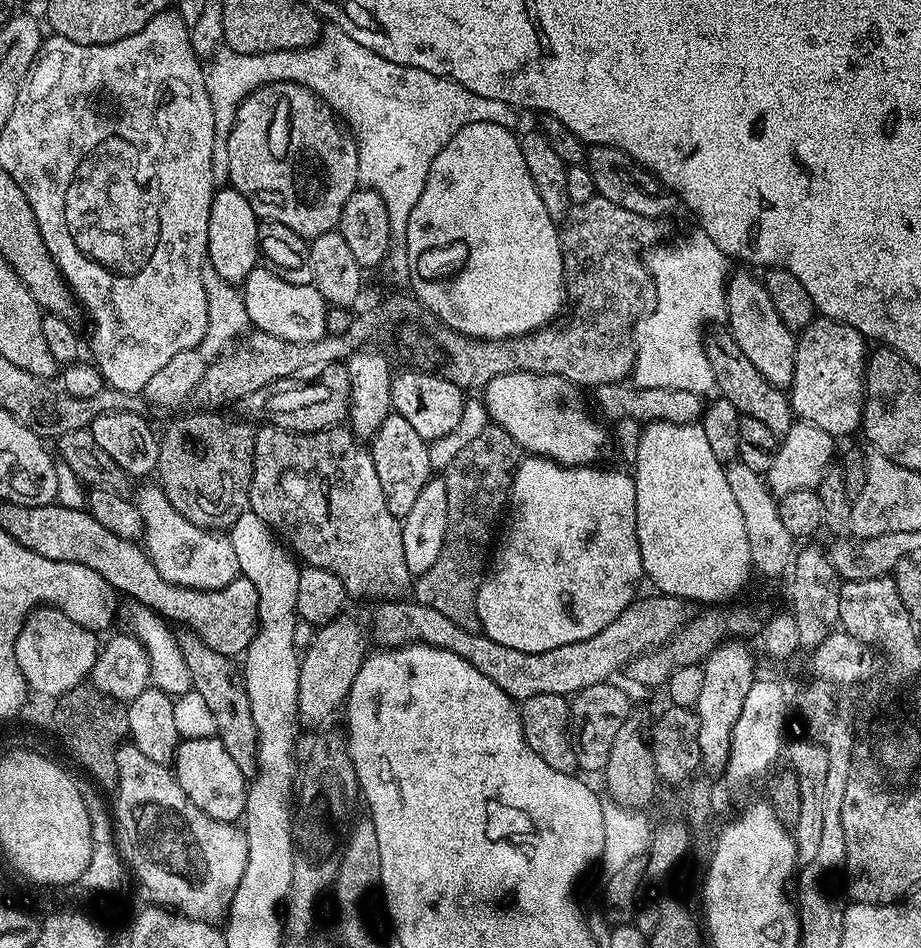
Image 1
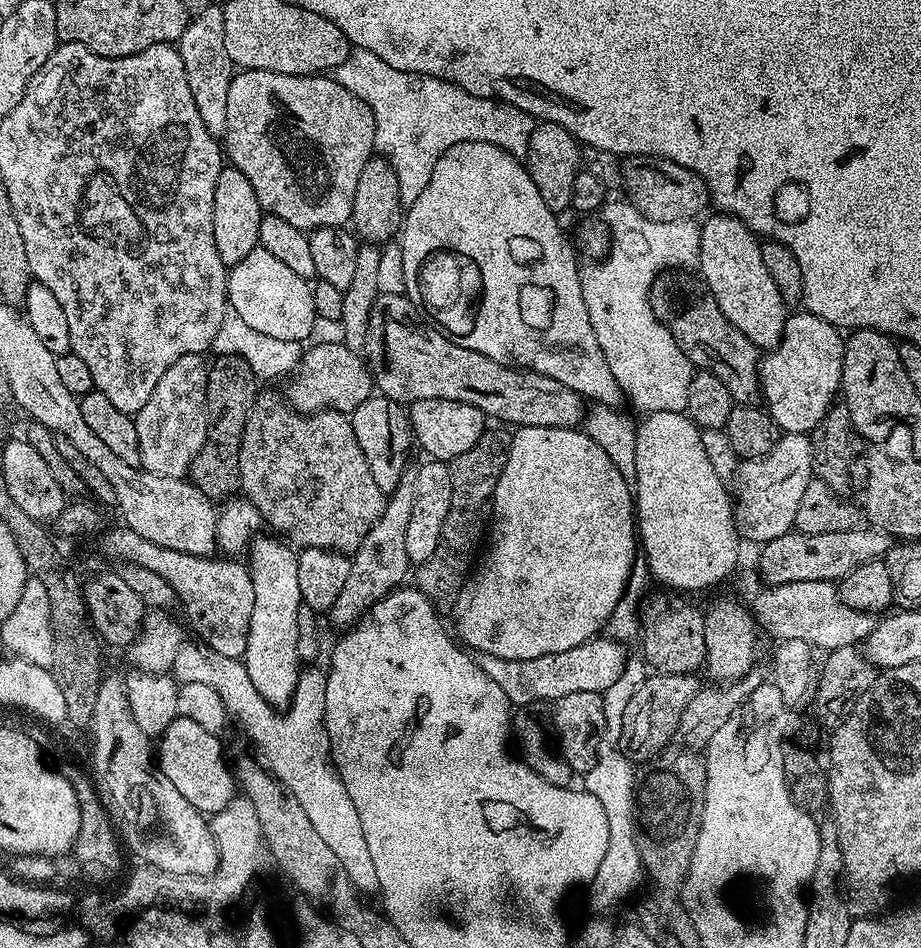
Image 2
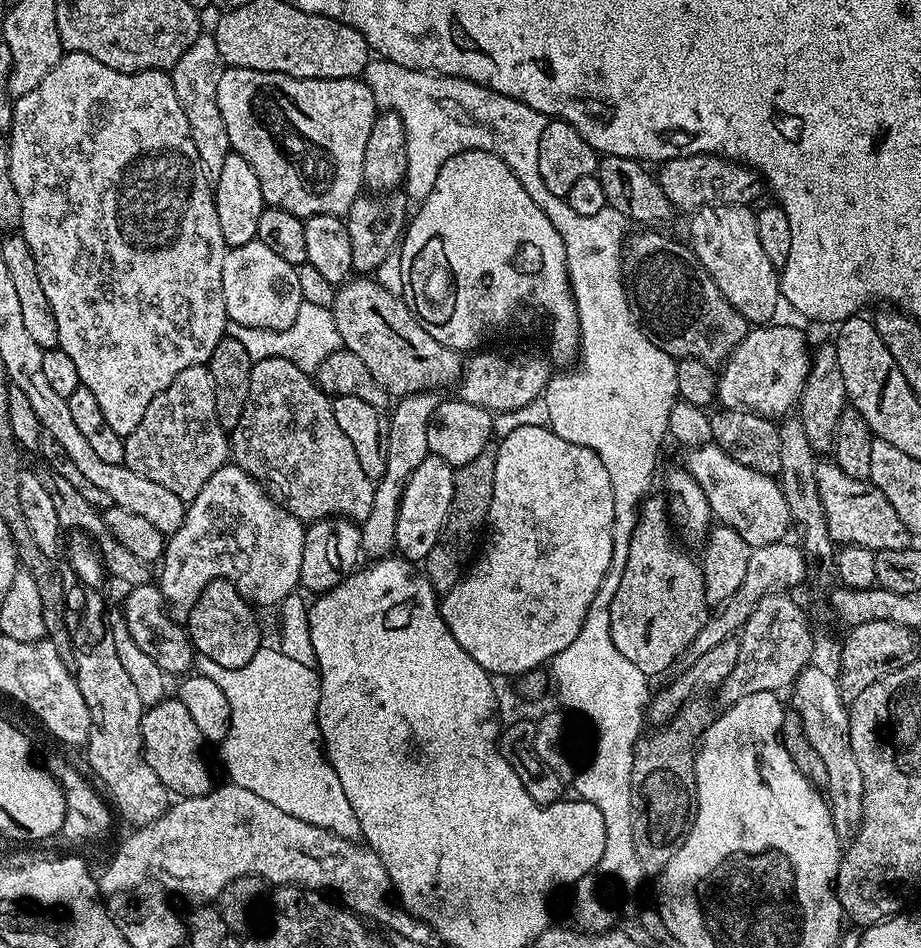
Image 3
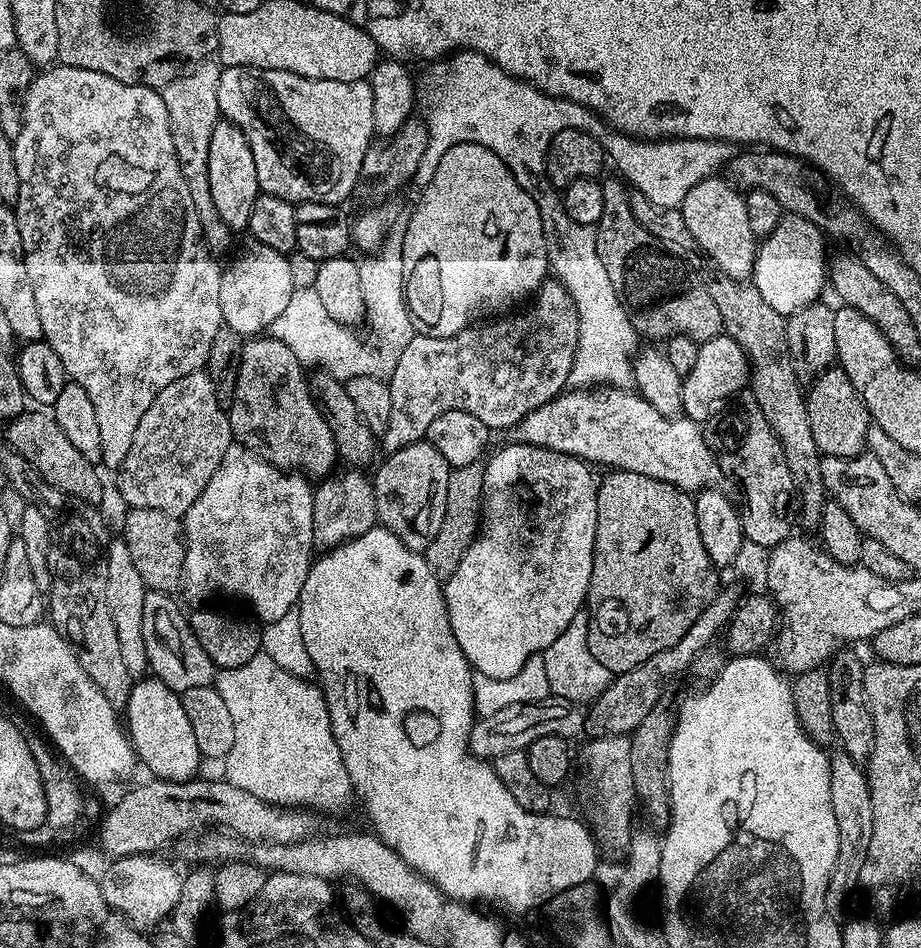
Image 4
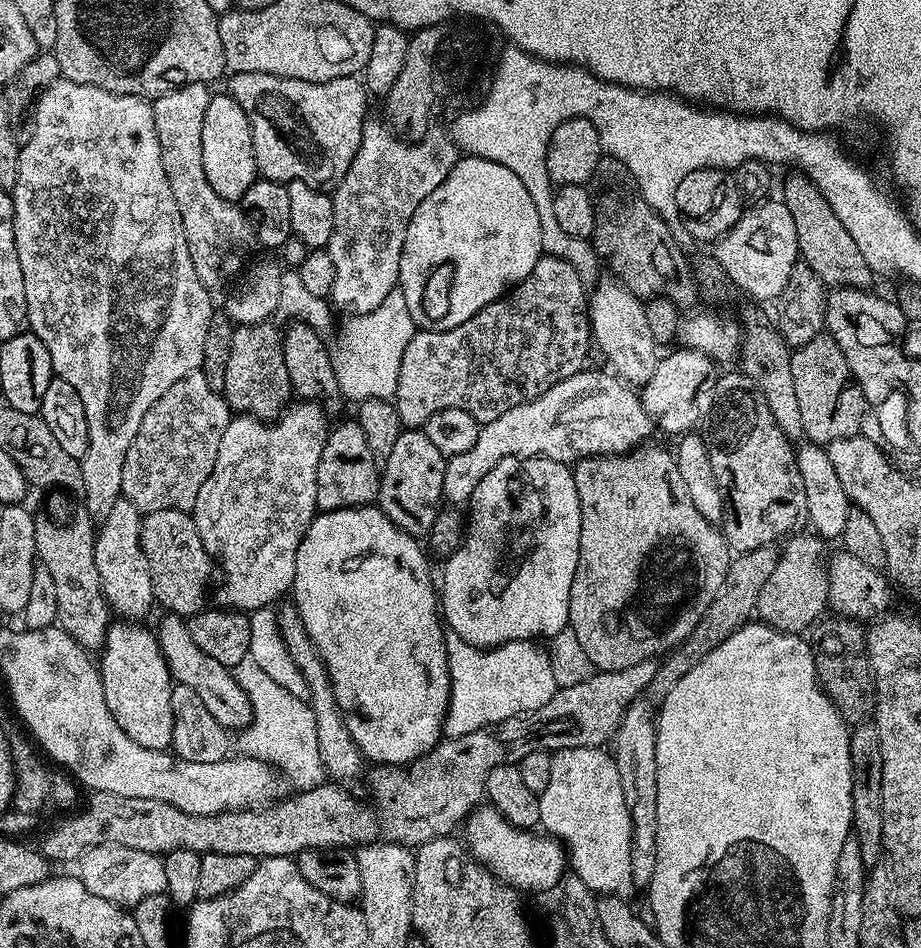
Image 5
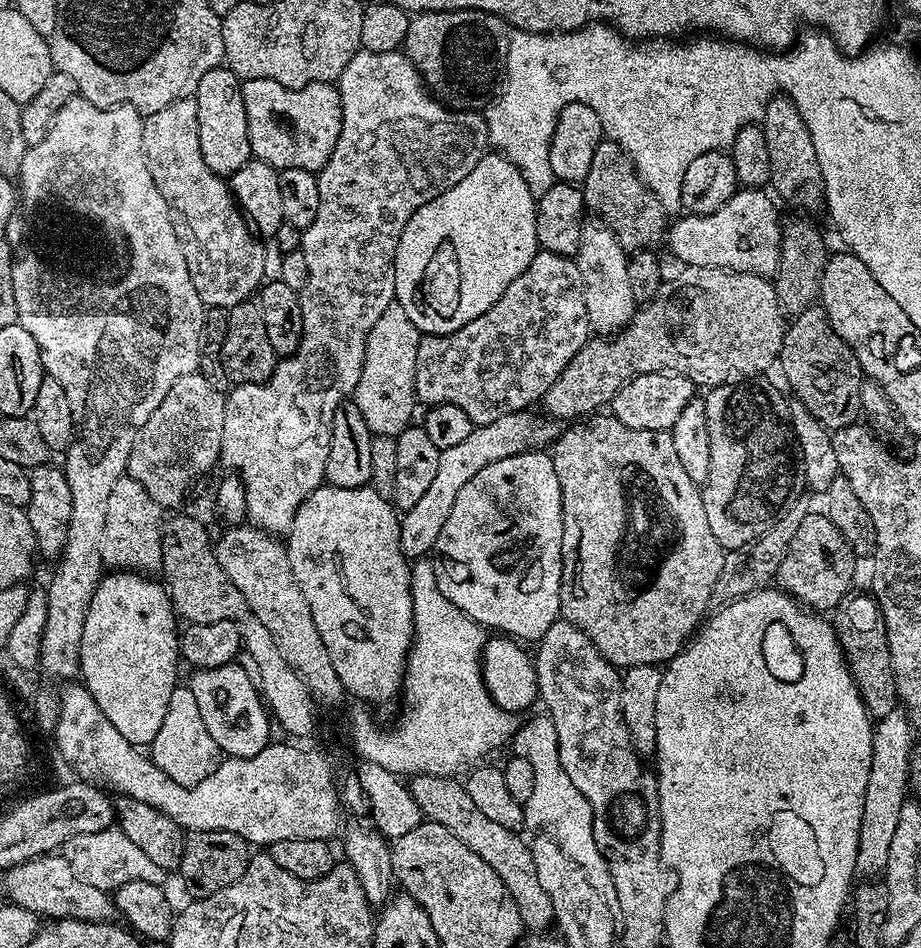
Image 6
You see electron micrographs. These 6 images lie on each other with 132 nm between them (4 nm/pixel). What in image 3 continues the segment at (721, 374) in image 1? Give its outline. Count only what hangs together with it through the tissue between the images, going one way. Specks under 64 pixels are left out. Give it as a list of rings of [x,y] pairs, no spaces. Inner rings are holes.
[[[640,230],[637,236],[629,235],[623,245],[622,267],[624,291],[640,327],[661,350],[677,361],[697,359],[711,366],[723,365],[750,330],[748,321],[742,314],[738,314],[738,310],[734,310],[734,306],[730,306],[730,302],[726,302],[687,243],[679,244],[678,241],[663,236],[660,230]]]

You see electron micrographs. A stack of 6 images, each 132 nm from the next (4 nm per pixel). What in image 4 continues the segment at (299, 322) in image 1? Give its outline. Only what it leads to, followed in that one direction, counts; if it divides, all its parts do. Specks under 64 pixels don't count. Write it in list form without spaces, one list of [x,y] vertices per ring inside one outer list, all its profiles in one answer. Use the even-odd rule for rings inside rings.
[[[255,242],[220,274],[218,302],[222,302],[222,318],[227,327],[245,338],[255,337],[263,333],[290,306],[290,298],[294,291],[290,276],[289,257],[278,250],[270,250],[270,246],[262,246]]]

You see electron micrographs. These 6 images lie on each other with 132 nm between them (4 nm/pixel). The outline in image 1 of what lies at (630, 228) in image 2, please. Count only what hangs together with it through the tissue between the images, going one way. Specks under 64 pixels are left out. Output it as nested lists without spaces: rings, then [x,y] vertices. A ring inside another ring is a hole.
[[[693,230],[685,244],[664,243],[657,243],[646,256],[648,273],[656,283],[656,305],[652,312],[636,323],[636,364],[632,367],[631,379],[638,388],[664,387],[707,394],[706,392],[716,388],[714,370],[710,370],[704,344],[692,342],[698,332],[706,332],[706,325],[698,322],[702,312],[712,310],[716,306],[718,296],[722,296],[722,292],[728,292],[730,260],[722,250],[718,250],[718,246],[714,246],[714,242],[710,242],[705,232],[699,230]]]

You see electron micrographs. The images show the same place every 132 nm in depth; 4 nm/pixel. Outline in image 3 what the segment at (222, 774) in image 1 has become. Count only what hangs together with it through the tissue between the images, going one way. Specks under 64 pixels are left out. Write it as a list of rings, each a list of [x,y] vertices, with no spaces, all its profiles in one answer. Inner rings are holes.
[[[165,698],[159,704],[151,705],[140,720],[140,729],[146,762],[150,770],[154,770],[154,774],[158,774],[158,778],[168,787],[169,793],[183,798],[205,796],[212,791],[214,781],[204,761],[206,741],[198,734],[198,725],[194,718],[190,718],[190,713],[186,711],[186,706],[182,706],[180,699]]]

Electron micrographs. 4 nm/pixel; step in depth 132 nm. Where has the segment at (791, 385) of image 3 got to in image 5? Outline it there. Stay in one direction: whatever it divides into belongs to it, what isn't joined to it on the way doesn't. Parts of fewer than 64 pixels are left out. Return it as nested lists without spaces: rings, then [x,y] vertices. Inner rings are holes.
[[[677,347],[675,351],[657,359],[654,374],[642,385],[638,395],[646,414],[659,431],[661,428],[664,432],[683,434],[693,431],[703,421],[706,408],[703,403],[700,405],[700,395],[713,391],[718,368],[709,356],[698,350]]]

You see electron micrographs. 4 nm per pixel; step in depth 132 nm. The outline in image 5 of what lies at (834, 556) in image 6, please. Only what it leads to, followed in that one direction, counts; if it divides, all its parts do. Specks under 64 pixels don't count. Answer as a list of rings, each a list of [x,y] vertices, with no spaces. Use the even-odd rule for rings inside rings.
[[[815,534],[807,535],[793,535],[783,545],[778,566],[774,566],[770,578],[766,578],[762,591],[758,593],[755,615],[763,623],[780,632],[807,633],[807,628],[809,627],[809,631],[825,615],[829,607],[828,570],[822,560],[820,564],[820,555],[823,554],[826,544]]]

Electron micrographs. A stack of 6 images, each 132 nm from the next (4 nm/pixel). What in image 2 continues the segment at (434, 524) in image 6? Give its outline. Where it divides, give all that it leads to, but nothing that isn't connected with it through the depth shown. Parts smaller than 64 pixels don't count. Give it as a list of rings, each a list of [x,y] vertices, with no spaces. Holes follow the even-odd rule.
[[[802,432],[783,433],[774,450],[762,458],[740,460],[740,500],[738,496],[734,511],[741,537],[745,541],[753,540],[756,546],[763,546],[793,531],[796,527],[798,502],[812,479],[812,441]]]

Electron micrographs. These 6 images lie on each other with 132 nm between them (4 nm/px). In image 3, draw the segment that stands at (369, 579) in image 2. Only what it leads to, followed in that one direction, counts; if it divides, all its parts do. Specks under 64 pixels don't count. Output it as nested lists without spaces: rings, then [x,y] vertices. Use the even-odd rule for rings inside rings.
[[[435,391],[416,392],[413,396],[402,396],[395,401],[388,416],[390,438],[386,442],[386,470],[382,478],[376,481],[374,507],[370,514],[359,525],[360,550],[368,558],[384,558],[395,549],[394,526],[398,526],[398,506],[402,494],[406,490],[406,482],[418,466],[429,456],[428,424],[438,403]],[[393,411],[393,412],[392,412]],[[389,551],[389,552],[388,552]]]

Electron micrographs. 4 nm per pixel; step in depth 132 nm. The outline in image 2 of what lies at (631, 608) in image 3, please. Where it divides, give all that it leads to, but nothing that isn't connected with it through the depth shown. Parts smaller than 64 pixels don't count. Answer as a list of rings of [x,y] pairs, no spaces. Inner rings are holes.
[[[680,594],[656,596],[643,605],[639,613],[639,643],[644,643],[643,659],[649,669],[666,674],[696,674],[705,667],[706,634],[704,613]]]

